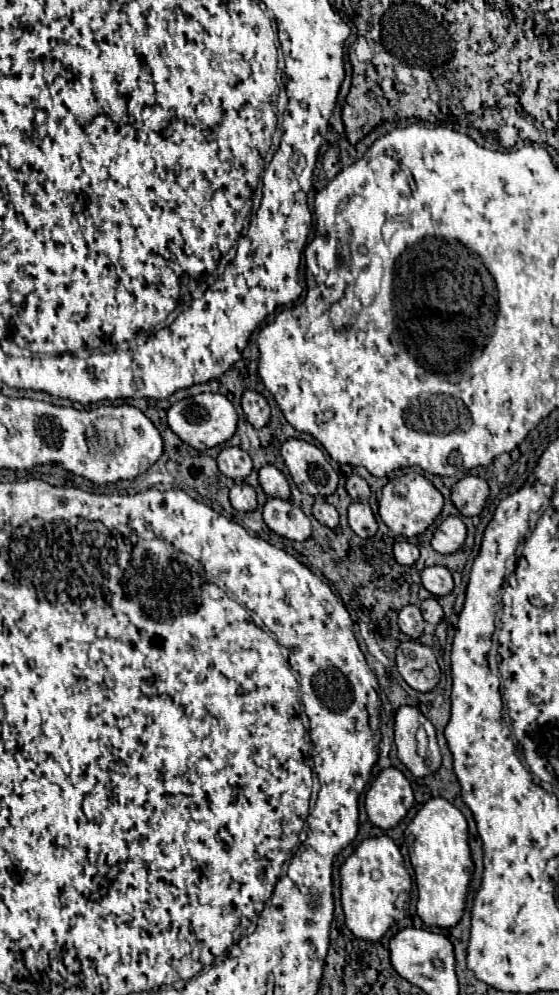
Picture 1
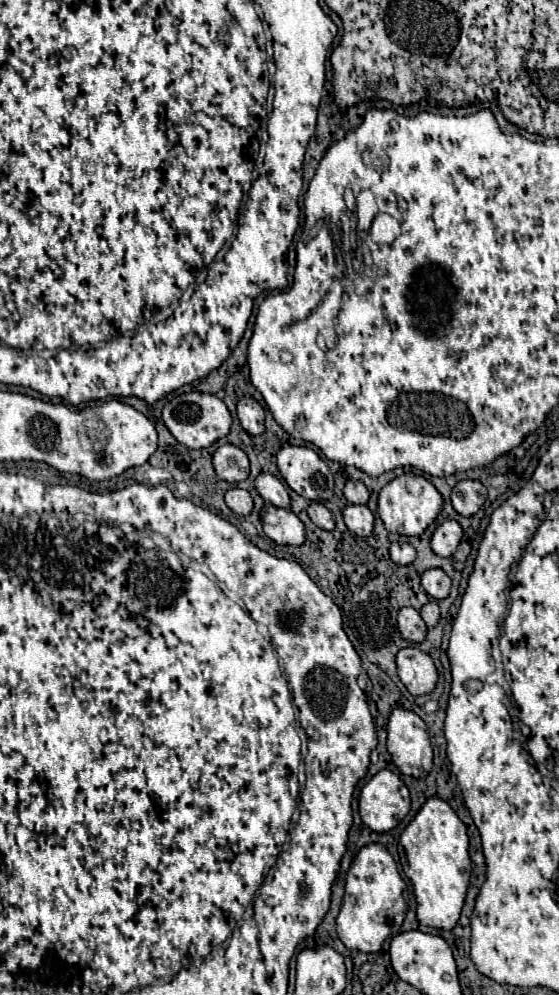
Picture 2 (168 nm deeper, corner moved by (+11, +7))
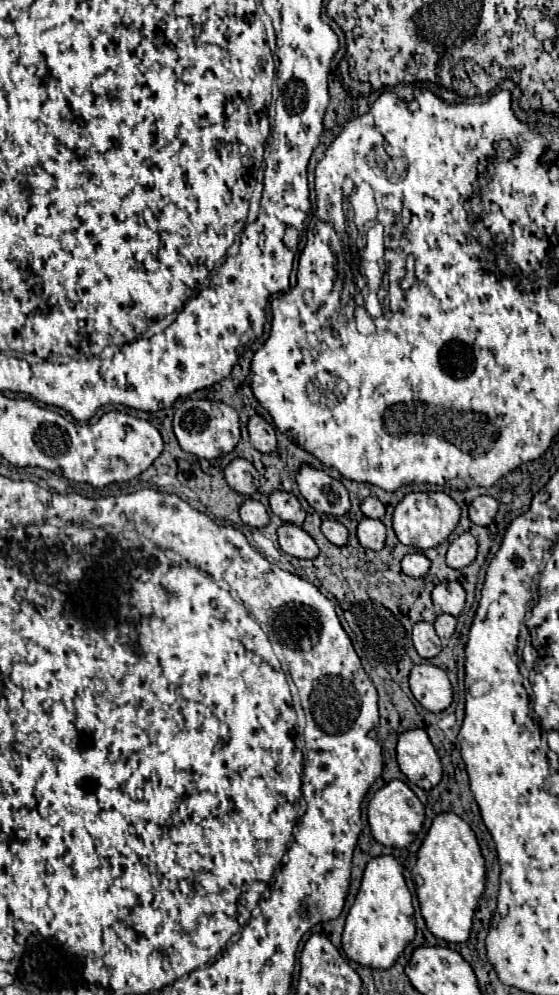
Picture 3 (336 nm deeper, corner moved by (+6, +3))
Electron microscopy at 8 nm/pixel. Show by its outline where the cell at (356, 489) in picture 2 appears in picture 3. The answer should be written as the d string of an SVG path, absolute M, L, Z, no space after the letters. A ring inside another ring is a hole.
M376 496L364 498L362 504L360 504L360 510L362 510L368 518L380 518L380 520L382 520L382 516L384 516L384 504L382 504Z

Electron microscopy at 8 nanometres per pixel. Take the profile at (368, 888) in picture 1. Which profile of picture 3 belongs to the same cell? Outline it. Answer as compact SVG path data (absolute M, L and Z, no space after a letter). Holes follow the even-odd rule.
M392 856L372 858L360 882L356 900L346 916L346 926L342 932L342 950L346 956L362 966L370 968L390 968L402 954L408 942L414 940L414 906L412 894L404 882L402 866Z

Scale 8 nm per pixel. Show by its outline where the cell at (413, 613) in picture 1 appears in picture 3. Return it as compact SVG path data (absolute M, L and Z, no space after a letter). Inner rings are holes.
M416 622L412 630L412 642L422 658L432 658L440 652L442 642L430 622Z

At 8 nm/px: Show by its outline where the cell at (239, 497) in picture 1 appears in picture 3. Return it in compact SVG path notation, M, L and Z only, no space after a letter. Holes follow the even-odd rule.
M246 498L240 506L240 518L244 524L248 526L256 526L256 528L262 528L268 524L268 512L266 508L258 502L258 500L252 500L252 498Z

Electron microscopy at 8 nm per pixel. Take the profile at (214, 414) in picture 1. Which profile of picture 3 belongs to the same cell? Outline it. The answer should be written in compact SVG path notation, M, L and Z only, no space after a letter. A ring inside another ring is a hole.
M182 400L174 410L174 434L182 446L184 452L190 452L198 458L218 458L220 454L228 454L234 450L234 446L240 440L240 426L238 426L238 414L234 408L230 408L224 402L212 402L210 400Z

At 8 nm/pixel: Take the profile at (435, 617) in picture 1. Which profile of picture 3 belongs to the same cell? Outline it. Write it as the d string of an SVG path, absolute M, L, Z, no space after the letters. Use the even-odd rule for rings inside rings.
M440 614L434 622L434 628L436 628L436 634L440 638L450 638L454 628L456 628L456 618L454 616L448 616L448 614Z

